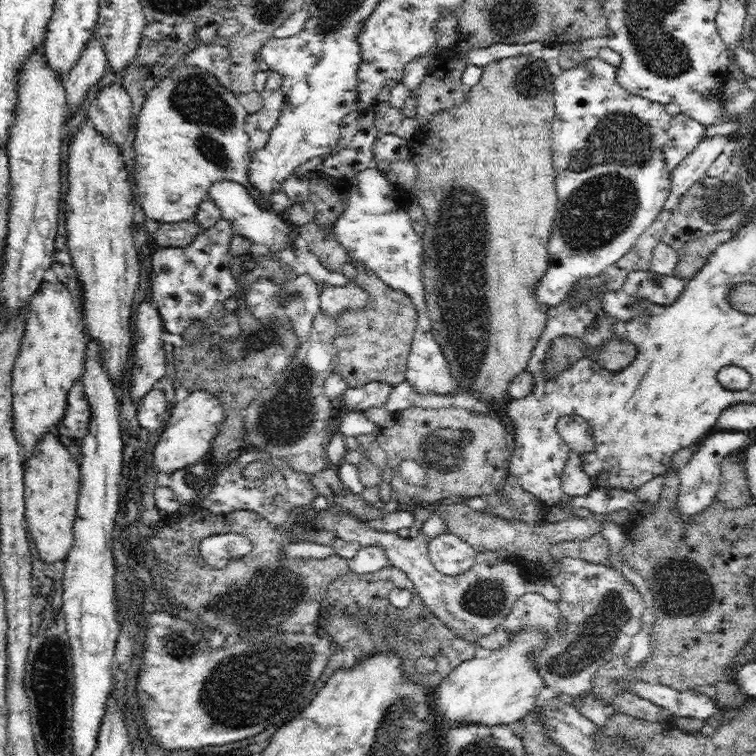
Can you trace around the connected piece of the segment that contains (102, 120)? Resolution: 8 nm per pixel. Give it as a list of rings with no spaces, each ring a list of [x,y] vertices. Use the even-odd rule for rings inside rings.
[[[114,83],[99,90],[91,102],[87,118],[96,131],[108,141],[122,148],[132,126],[132,99],[120,83]]]

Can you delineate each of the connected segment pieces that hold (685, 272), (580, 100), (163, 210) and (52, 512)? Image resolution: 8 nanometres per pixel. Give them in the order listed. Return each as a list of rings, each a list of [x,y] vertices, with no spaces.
[[[717,231],[708,234],[703,239],[684,244],[684,248],[679,250],[675,276],[686,281],[691,279],[708,264],[708,258],[717,246],[724,242],[730,242],[733,236],[734,233],[730,231]]]
[[[598,57],[563,70],[553,80],[554,120],[551,124],[553,165],[556,171],[558,209],[548,244],[549,268],[540,278],[535,296],[541,306],[556,307],[582,278],[603,274],[631,250],[638,238],[662,212],[668,200],[671,172],[663,146],[672,117],[664,105],[624,90],[617,81],[617,68]]]
[[[188,65],[174,68],[163,82],[149,91],[140,114],[134,124],[136,191],[141,199],[141,207],[146,218],[161,223],[180,223],[194,219],[196,209],[204,197],[208,196],[211,184],[219,180],[231,180],[248,186],[248,164],[251,144],[245,131],[247,110],[236,96],[226,90],[217,78],[206,71]]]
[[[55,431],[46,433],[35,446],[24,467],[25,522],[27,532],[46,563],[67,557],[73,545],[73,526],[80,488],[80,459],[74,458]]]

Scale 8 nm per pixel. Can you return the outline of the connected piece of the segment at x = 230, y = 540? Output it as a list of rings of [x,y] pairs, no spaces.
[[[226,532],[202,539],[198,550],[202,559],[210,566],[223,568],[232,559],[247,555],[252,550],[252,543],[247,536]]]

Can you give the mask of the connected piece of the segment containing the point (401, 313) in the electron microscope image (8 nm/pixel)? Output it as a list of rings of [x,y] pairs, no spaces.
[[[353,262],[353,265],[356,268],[356,276],[350,281],[368,294],[368,301],[360,308],[339,312],[335,318],[338,325],[338,332],[335,334],[334,342],[337,352],[337,368],[335,372],[342,375],[342,378],[350,388],[361,387],[365,383],[372,381],[387,382],[392,386],[400,384],[405,380],[409,350],[417,327],[416,305],[412,303],[412,299],[404,291],[394,292],[394,290],[390,290],[385,285],[385,282],[382,282],[376,277],[376,274],[362,266],[361,262]]]

